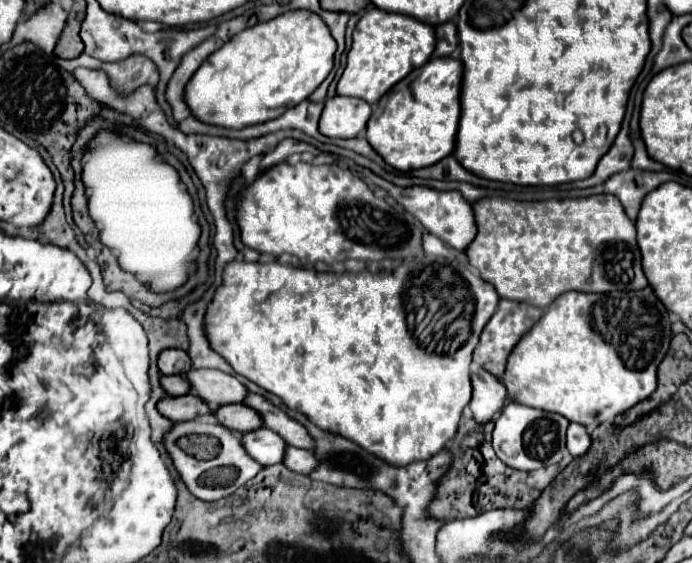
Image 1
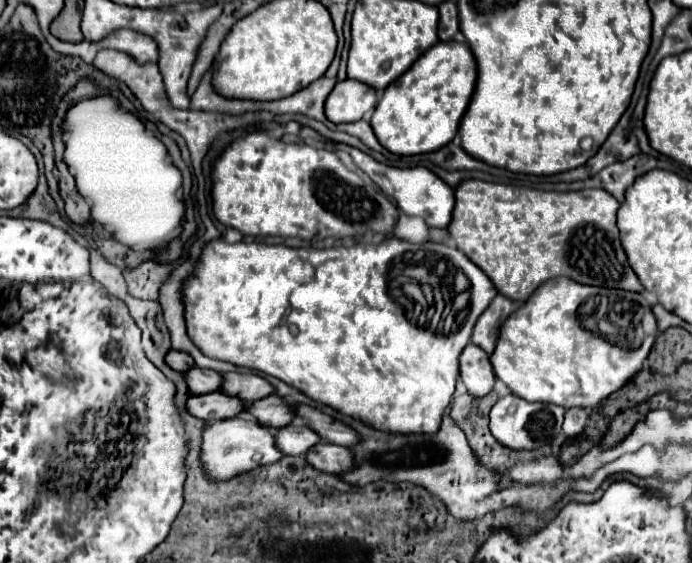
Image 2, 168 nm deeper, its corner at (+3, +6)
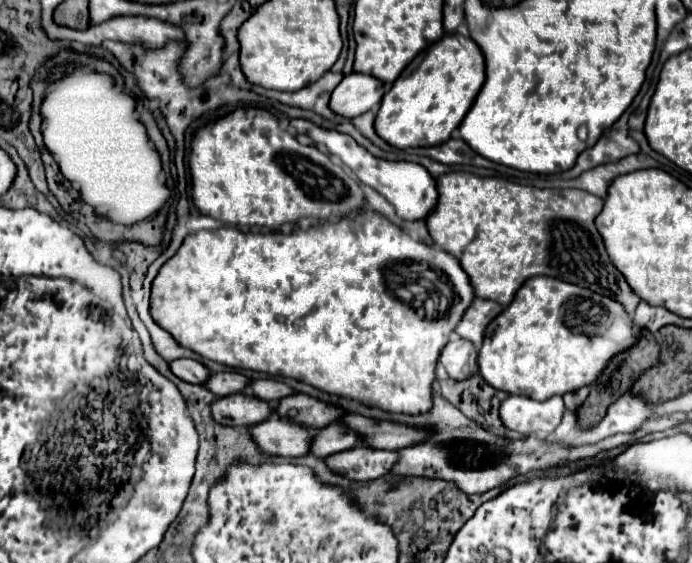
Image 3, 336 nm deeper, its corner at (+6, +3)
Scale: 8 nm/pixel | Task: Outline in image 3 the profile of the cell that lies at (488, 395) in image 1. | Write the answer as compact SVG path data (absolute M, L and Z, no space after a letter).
M458 336L452 338L450 344L446 344L440 362L444 364L448 376L454 380L466 380L478 374L478 350L474 348L474 344Z

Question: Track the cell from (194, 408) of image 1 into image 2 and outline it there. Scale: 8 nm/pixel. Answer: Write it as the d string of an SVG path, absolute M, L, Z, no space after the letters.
M215 391L207 395L191 395L187 401L187 409L197 419L211 423L237 417L241 411L245 411L245 403L237 397L229 397L221 391Z

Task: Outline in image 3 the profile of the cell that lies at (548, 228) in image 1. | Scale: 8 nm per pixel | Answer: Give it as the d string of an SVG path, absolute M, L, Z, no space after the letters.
M450 172L440 176L436 182L440 198L438 208L426 218L428 232L442 250L460 260L464 272L470 276L478 298L494 300L502 306L508 306L528 278L554 276L618 300L620 304L624 304L630 316L640 304L640 298L628 286L622 272L612 264L604 248L604 240L594 224L604 206L602 198L586 190L538 190L530 186L510 184L498 178L480 178L468 172Z

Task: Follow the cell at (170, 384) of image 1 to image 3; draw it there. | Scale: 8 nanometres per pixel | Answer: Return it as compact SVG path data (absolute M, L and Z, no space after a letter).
M218 372L208 376L204 386L214 394L214 396L226 396L234 392L242 392L250 380L238 372Z

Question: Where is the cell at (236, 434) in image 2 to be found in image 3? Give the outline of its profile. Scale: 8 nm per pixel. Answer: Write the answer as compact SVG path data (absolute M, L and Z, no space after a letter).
M274 412L262 424L254 424L248 428L258 450L266 456L284 456L296 458L304 456L310 450L310 436L312 432L298 426L296 422L282 420Z

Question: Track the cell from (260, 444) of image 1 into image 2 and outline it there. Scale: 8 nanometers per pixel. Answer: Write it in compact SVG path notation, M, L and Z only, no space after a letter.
M297 417L291 425L277 429L277 447L287 455L305 455L317 443L321 443L321 437L317 437L317 433L313 433L301 417Z

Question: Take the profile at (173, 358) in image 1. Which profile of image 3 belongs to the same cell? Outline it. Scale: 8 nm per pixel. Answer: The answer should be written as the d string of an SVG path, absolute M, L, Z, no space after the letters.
M180 358L180 360L174 360L170 362L170 370L184 382L190 382L190 384L202 384L206 382L208 378L208 368L202 366L200 362L196 360L186 360L186 358Z

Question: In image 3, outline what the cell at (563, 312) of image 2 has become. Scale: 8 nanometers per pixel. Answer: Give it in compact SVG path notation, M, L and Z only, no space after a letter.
M536 276L530 278L520 288L520 292L516 292L514 302L506 306L502 314L492 322L492 328L486 332L484 344L480 348L478 370L482 378L498 390L534 400L548 400L552 396L576 392L584 386L594 386L606 370L608 362L614 356L630 350L636 342L638 334L634 332L632 318L620 302L558 278Z

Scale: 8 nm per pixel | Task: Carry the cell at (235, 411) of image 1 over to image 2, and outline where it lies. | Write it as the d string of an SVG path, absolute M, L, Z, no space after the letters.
M277 393L275 395L269 395L265 399L259 399L253 405L247 405L247 411L253 413L259 419L261 425L273 427L273 429L279 429L279 427L289 425L293 421L293 417L295 417L293 405L289 405Z

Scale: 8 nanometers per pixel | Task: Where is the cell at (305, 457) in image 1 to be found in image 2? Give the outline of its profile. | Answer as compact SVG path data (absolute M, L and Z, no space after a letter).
M319 443L311 449L311 453L305 455L311 465L315 465L319 471L327 471L333 475L341 475L349 469L353 469L353 453L347 447L339 447L333 443Z

